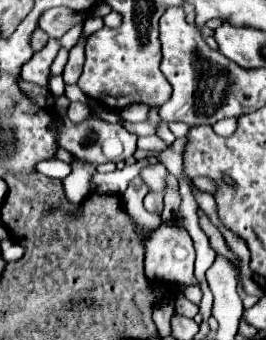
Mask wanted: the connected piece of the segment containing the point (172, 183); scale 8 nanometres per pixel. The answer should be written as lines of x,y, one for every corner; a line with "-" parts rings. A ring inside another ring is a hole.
171,173
167,174
168,186
164,195
164,208
161,214
162,226
146,240
146,276
156,282
166,284
184,283
186,285
198,285
194,275
194,244
190,234
176,222
178,216
178,204
182,202
180,198
179,183

